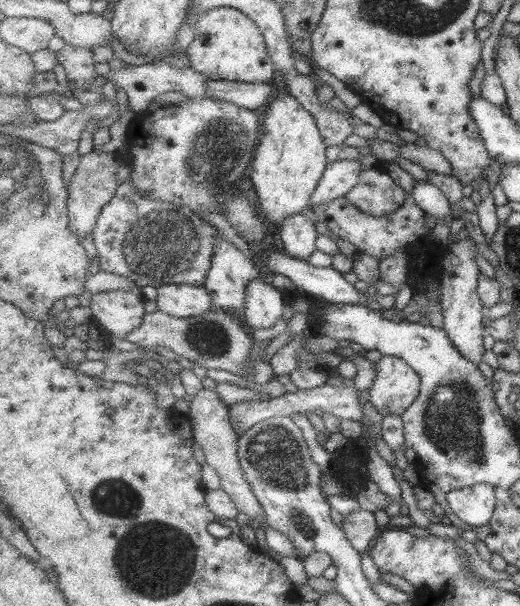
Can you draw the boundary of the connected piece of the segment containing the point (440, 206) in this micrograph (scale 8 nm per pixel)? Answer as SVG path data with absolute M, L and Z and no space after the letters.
M417 180L413 189L413 196L415 196L415 201L417 201L420 208L423 208L425 213L448 224L454 220L450 212L449 200L437 186L433 186L427 181Z

